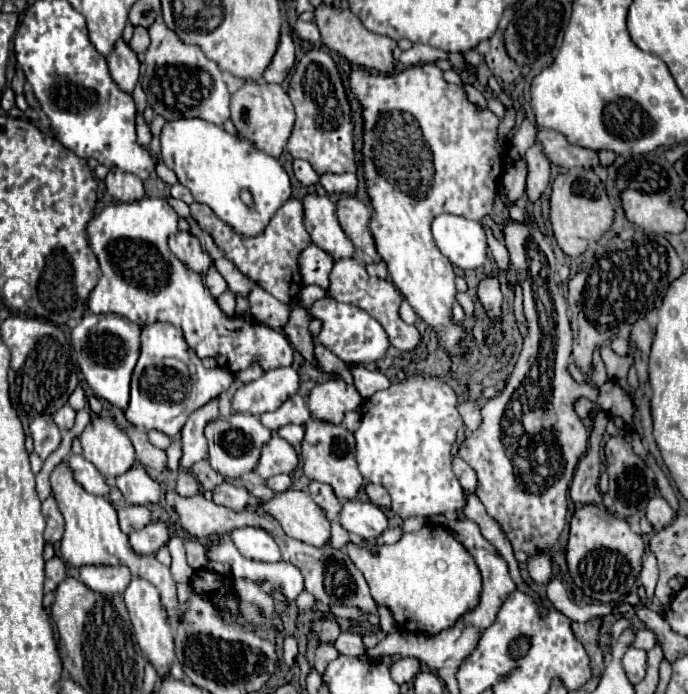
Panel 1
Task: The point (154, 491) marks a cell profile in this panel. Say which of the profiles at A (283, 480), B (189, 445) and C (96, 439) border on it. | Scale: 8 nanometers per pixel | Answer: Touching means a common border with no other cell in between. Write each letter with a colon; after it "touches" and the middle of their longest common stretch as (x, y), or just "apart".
A: apart
B: apart
C: touches (125, 471)

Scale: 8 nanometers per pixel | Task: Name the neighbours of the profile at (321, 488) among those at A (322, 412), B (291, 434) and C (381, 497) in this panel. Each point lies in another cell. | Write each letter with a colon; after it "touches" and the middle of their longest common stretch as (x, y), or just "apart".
A: apart
B: apart
C: apart

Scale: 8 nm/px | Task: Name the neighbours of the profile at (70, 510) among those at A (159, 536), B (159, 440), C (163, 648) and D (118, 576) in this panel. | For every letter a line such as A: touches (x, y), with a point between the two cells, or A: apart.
A: touches (134, 550)
B: apart
C: touches (159, 594)
D: touches (108, 564)

